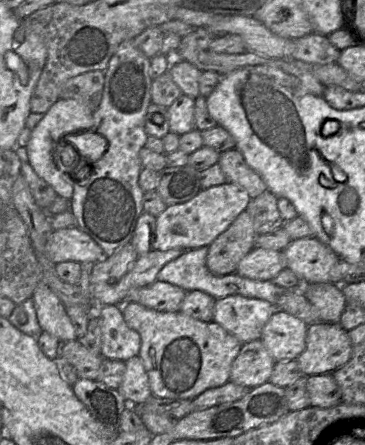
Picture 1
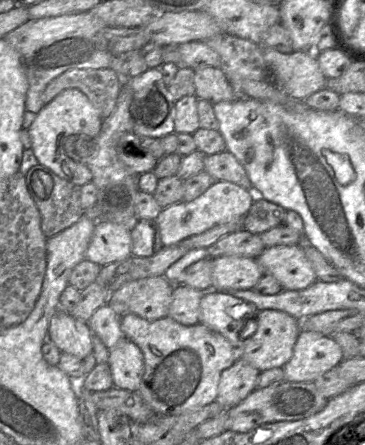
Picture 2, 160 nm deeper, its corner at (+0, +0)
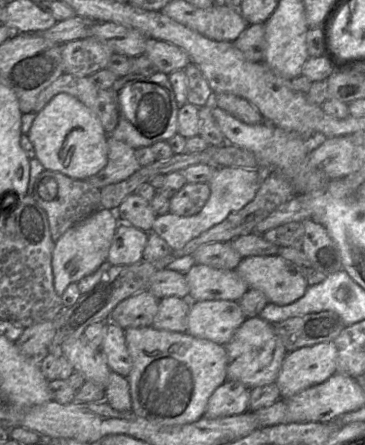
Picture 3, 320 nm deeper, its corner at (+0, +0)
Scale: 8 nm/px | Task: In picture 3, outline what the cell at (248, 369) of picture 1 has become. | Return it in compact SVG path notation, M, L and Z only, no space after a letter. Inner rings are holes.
M226 380L210 396L205 416L222 418L249 411L250 389L241 382Z

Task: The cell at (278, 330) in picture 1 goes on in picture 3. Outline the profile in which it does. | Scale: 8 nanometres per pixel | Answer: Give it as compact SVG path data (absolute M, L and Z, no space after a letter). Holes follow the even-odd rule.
M260 316L247 318L236 330L229 343L227 352L227 380L241 382L248 388L275 383L287 351L274 332L271 323Z

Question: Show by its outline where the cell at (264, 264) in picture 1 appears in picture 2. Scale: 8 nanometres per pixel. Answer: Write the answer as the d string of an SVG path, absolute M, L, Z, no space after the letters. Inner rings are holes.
M215 257L212 267L212 289L224 292L253 289L264 274L256 258Z

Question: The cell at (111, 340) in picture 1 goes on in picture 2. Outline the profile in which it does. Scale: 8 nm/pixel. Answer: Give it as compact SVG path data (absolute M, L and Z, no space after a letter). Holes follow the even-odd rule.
M105 304L95 310L87 324L92 333L98 336L108 349L111 349L124 338L120 321L121 317Z

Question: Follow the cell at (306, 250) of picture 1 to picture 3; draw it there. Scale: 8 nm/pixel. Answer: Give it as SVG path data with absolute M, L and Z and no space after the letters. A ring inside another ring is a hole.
M278 254L245 257L235 271L249 288L262 291L269 302L280 306L300 299L308 287L304 276Z

